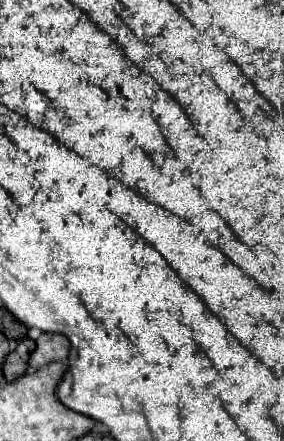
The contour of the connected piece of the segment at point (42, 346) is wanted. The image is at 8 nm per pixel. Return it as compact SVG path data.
M42 333L36 339L36 349L28 359L28 365L32 369L38 369L50 361L60 361L68 363L68 351L70 351L70 341L64 335L56 333Z

